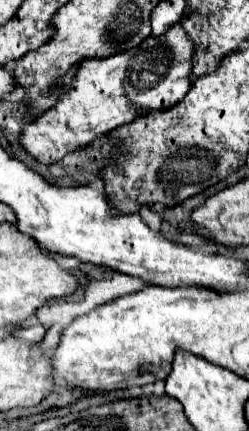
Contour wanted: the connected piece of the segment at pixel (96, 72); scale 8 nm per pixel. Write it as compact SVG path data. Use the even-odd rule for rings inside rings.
M174 24L162 36L148 36L140 46L108 58L84 60L76 80L62 98L24 128L20 144L42 164L62 160L68 152L82 148L98 136L132 122L148 110L172 108L186 96L192 84L194 42L182 24Z

